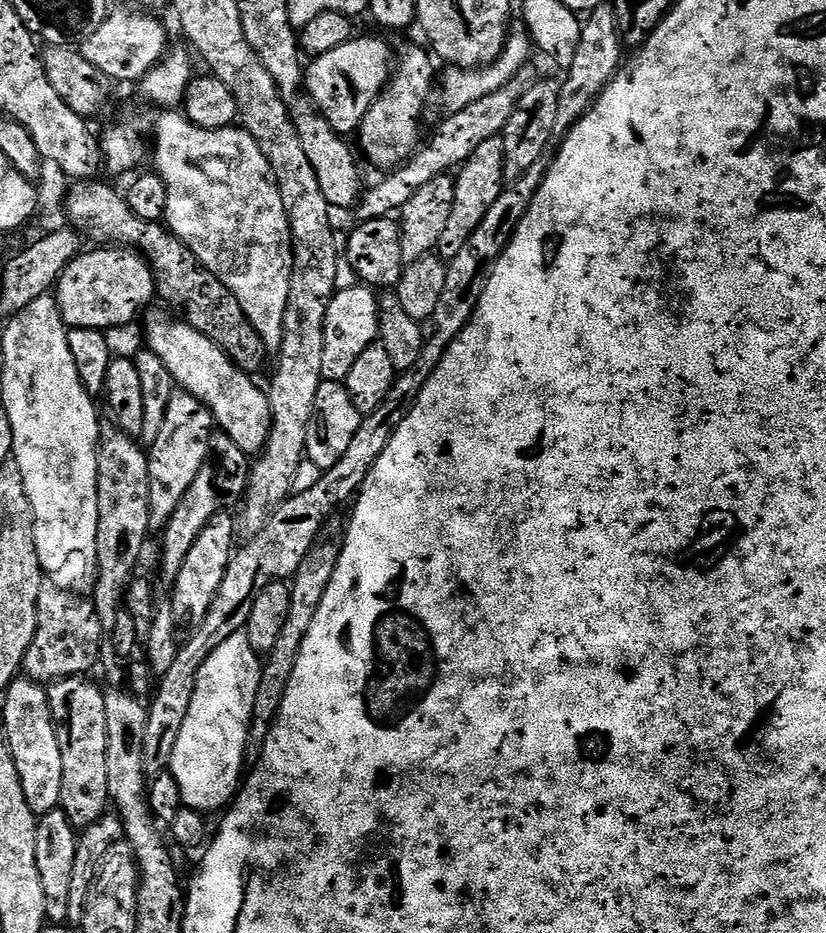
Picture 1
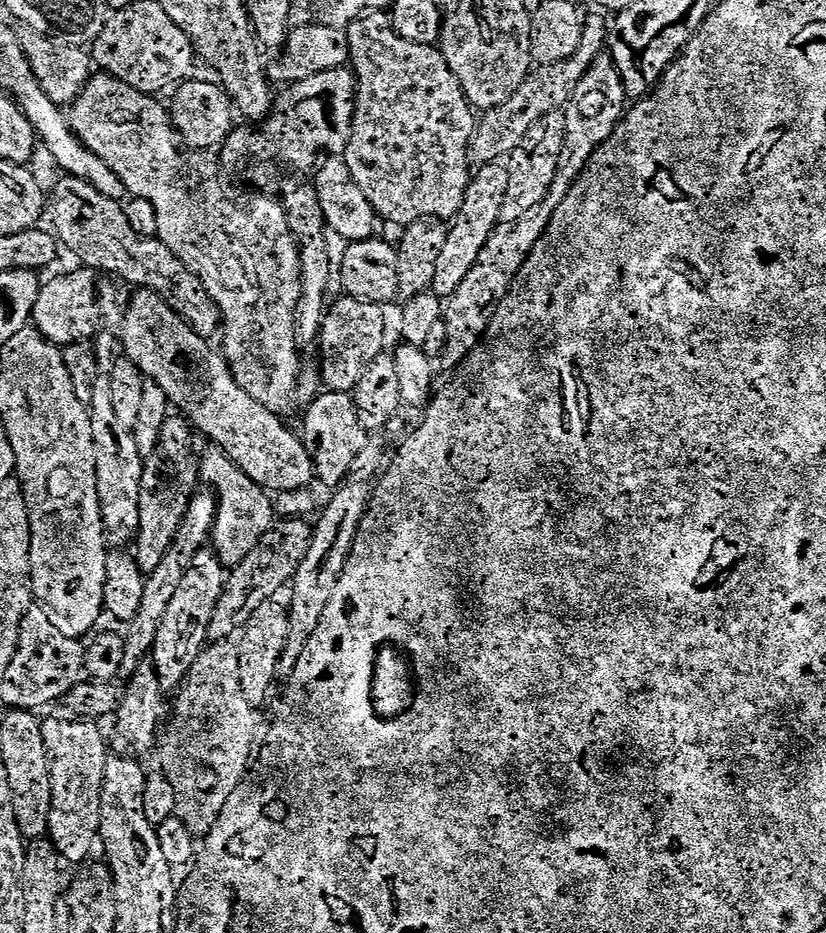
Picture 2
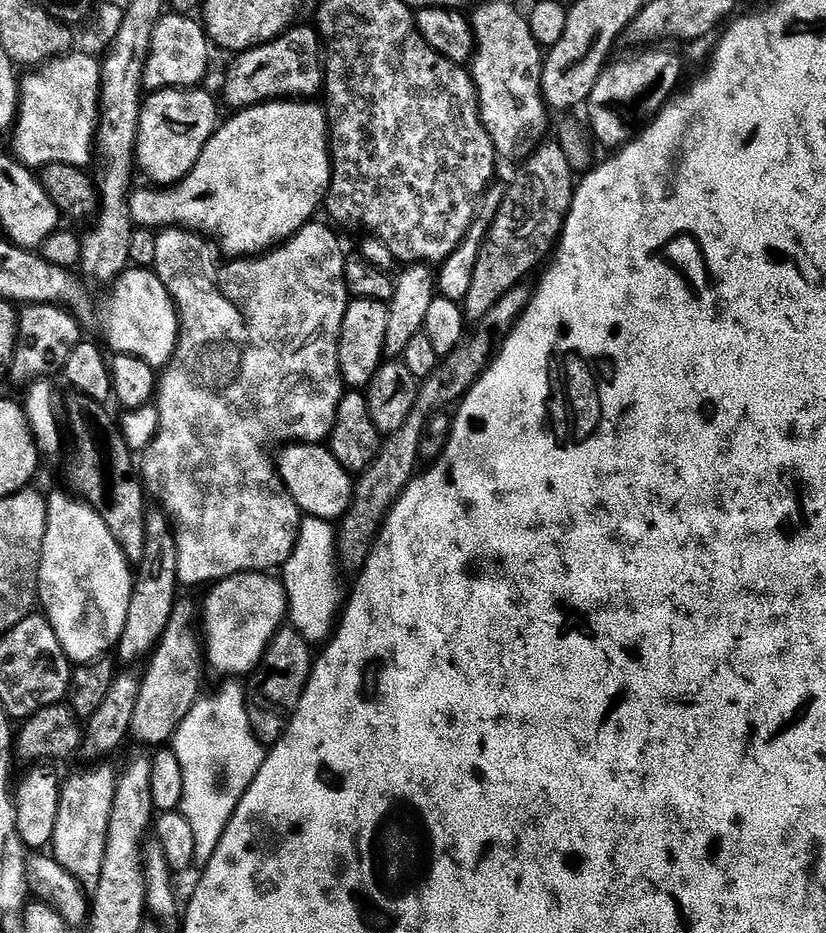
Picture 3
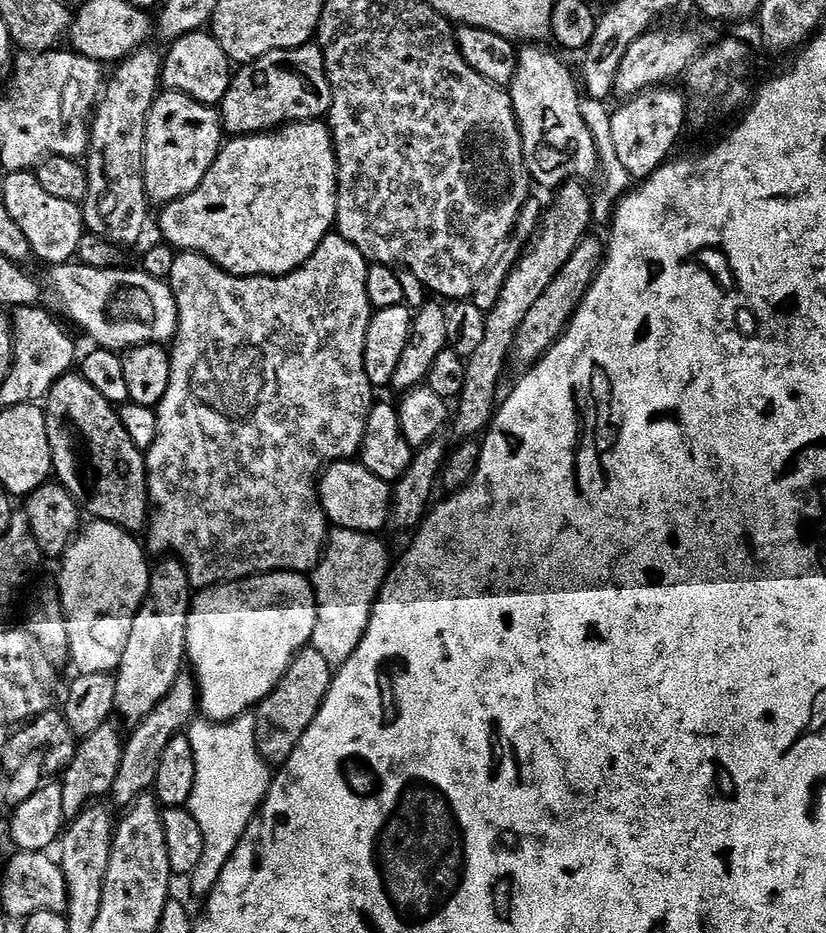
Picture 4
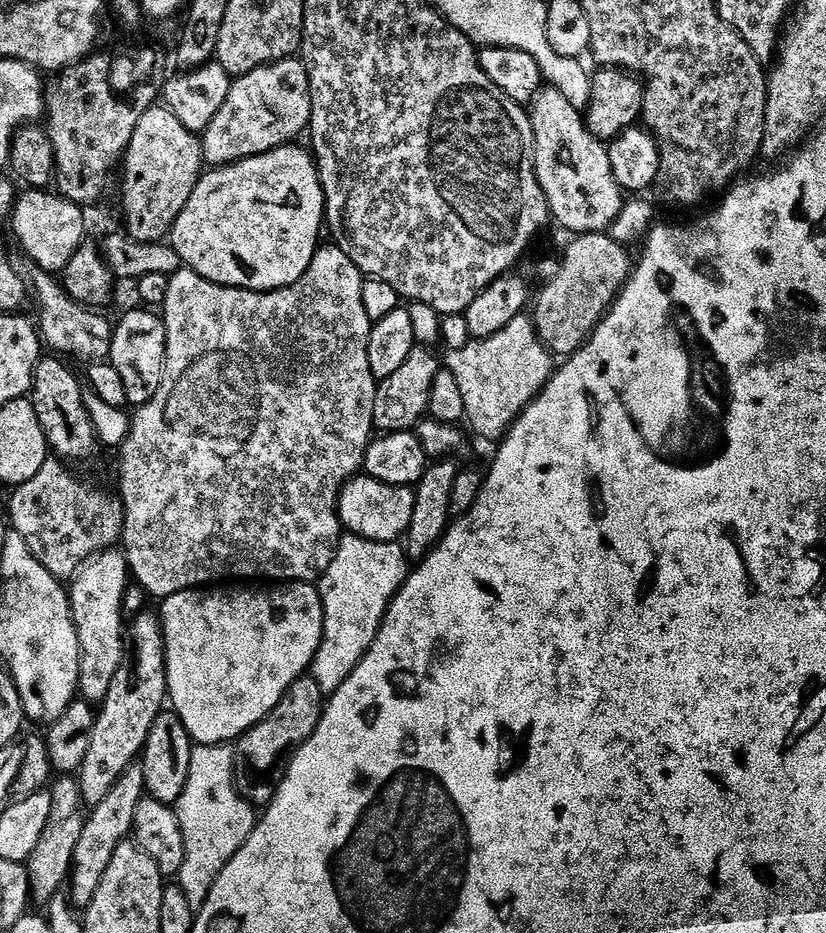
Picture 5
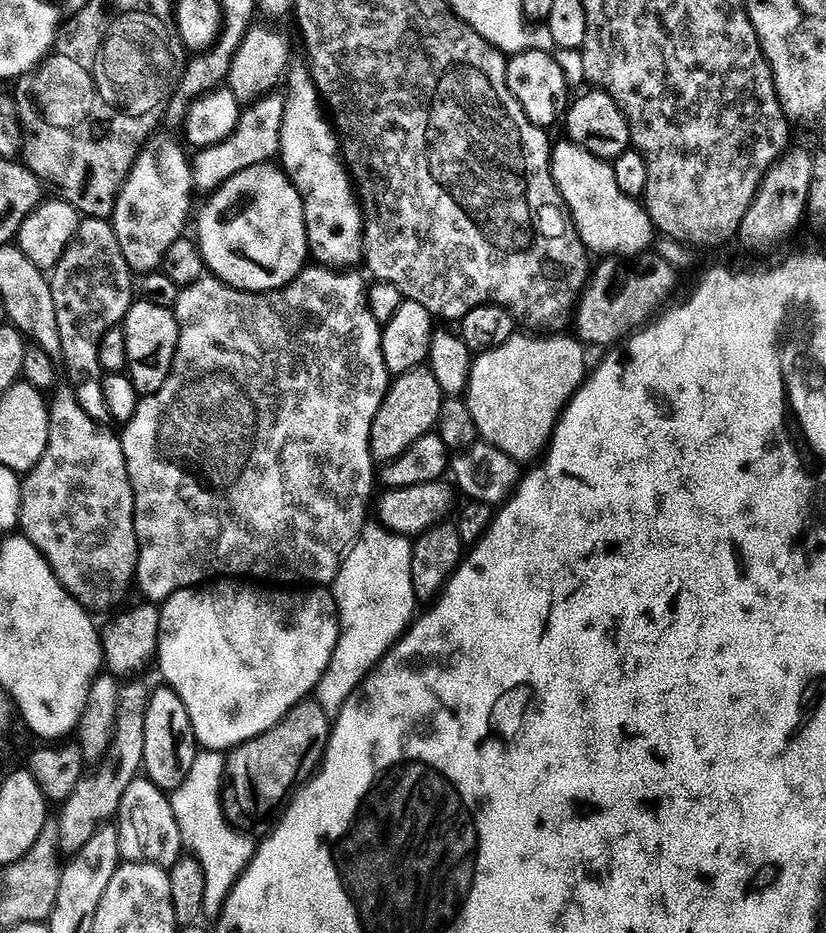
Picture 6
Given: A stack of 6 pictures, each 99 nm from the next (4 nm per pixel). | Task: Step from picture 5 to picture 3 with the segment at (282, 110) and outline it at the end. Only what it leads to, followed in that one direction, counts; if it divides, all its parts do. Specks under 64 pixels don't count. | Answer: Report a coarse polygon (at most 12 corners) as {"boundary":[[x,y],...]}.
{"boundary":[[295,27],[235,57],[232,110],[316,98],[326,84],[317,29]]}

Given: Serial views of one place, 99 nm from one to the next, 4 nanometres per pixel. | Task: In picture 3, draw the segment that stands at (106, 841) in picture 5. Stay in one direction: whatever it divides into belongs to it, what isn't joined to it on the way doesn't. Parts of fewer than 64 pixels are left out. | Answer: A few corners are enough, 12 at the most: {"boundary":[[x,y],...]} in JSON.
{"boundary":[[177,603],[131,735],[164,746],[202,695],[198,608]]}

